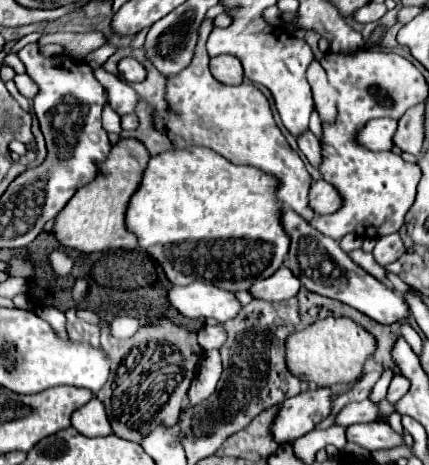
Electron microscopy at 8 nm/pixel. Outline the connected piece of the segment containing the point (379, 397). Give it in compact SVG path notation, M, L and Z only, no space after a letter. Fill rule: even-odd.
M386 370L386 372L380 376L380 380L376 382L376 386L374 386L372 392L370 392L370 402L380 404L380 402L386 398L388 384L390 384L392 376L394 376L394 374L392 374L390 370Z

